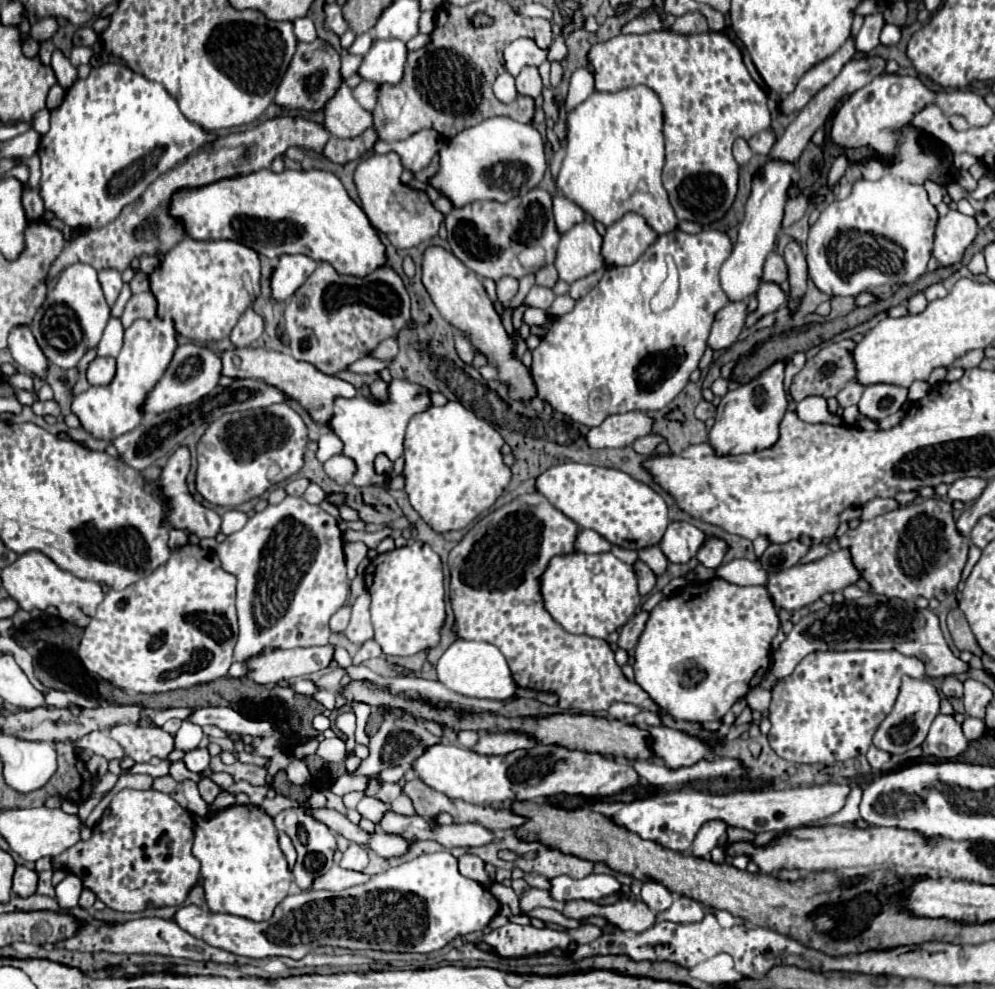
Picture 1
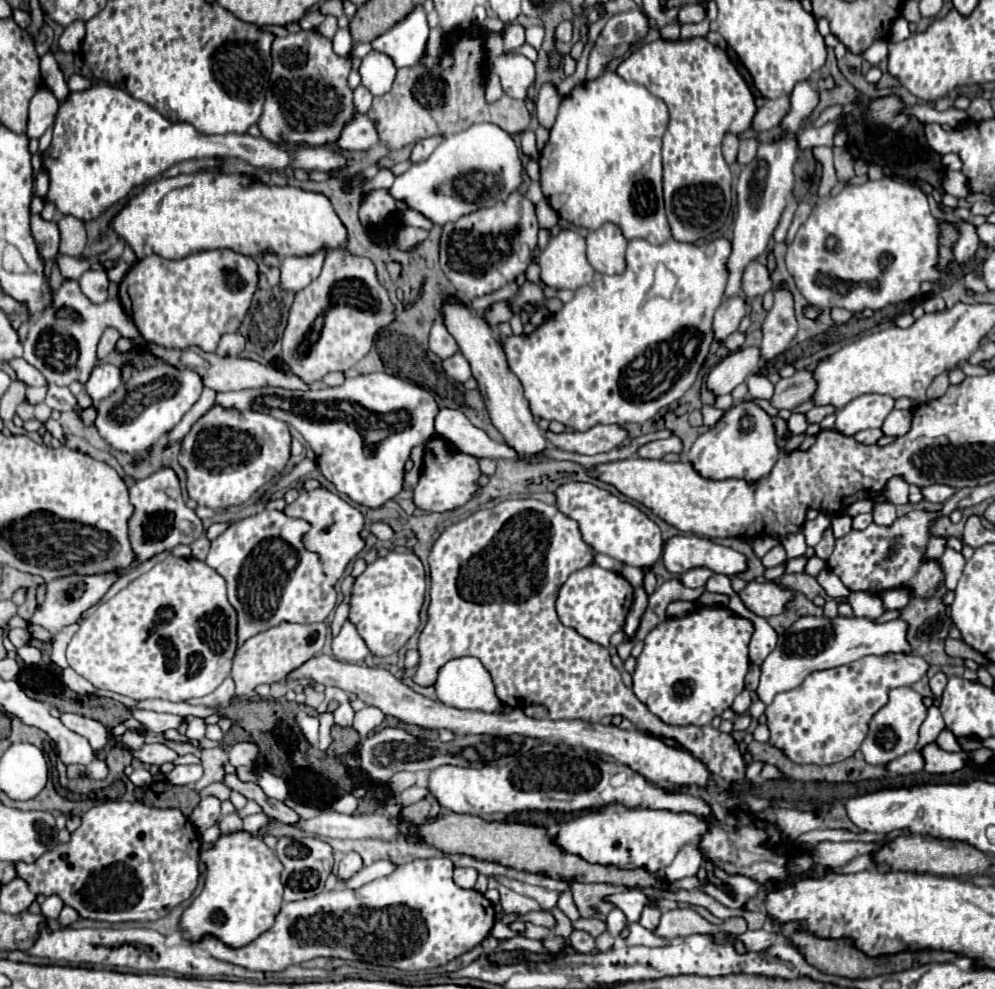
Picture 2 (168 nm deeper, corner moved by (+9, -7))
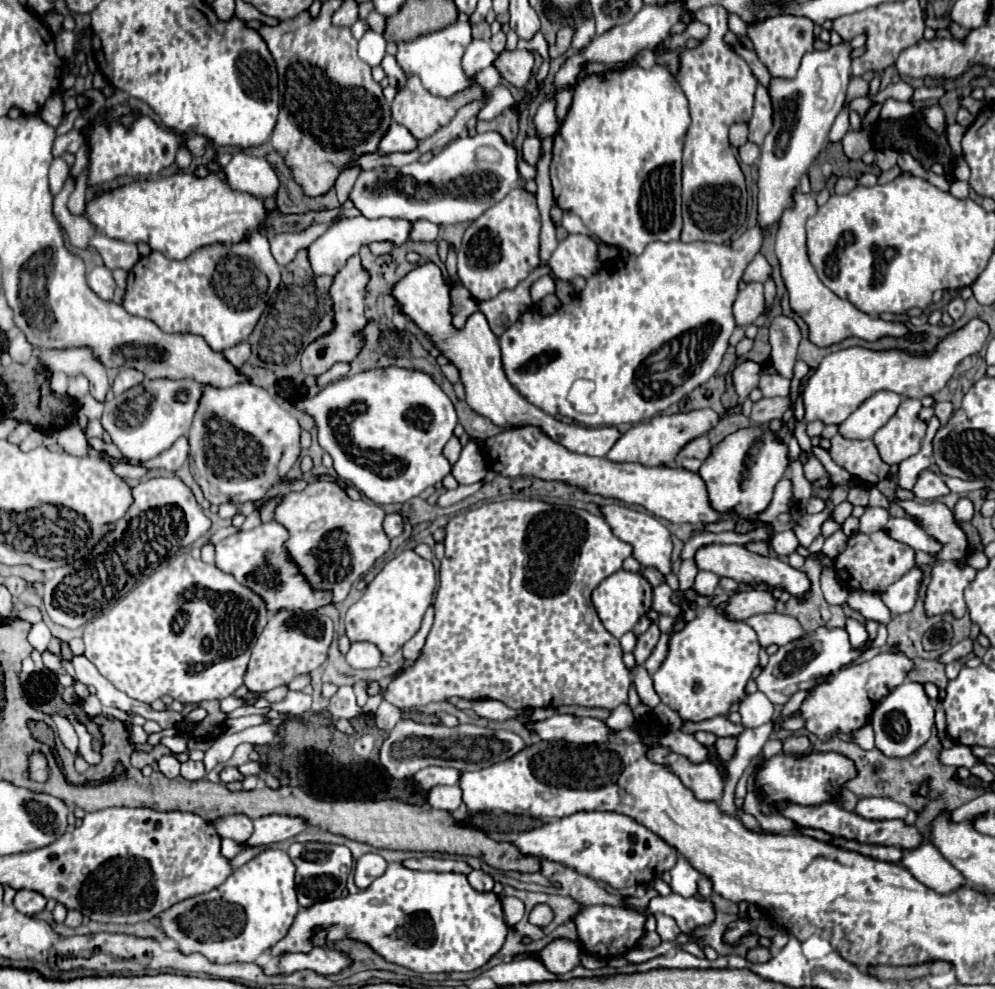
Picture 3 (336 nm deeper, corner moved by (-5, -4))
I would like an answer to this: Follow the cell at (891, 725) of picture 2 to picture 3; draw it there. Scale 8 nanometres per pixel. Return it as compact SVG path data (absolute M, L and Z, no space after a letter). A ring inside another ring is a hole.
M916 682L900 684L900 688L892 690L890 696L876 708L870 718L870 724L876 734L876 748L884 756L908 758L910 754L914 754L922 744L926 744L934 726L934 708L924 692L924 686Z

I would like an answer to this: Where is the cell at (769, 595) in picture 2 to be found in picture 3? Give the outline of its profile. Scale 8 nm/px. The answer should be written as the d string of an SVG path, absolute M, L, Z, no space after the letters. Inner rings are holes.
M746 590L730 598L726 606L726 616L732 620L744 620L754 614L776 612L776 598L770 590Z

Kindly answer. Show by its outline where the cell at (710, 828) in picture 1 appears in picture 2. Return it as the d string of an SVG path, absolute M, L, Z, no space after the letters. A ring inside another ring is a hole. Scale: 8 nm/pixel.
M696 843L684 845L674 857L672 865L666 867L664 875L668 881L680 881L684 877L694 877L702 865L702 853Z

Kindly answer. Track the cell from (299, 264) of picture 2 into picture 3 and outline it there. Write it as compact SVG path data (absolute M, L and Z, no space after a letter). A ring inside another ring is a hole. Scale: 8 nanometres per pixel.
M356 216L356 218L348 218L348 220L340 220L336 224L332 224L316 242L310 244L308 248L308 262L310 268L314 272L314 276L334 276L348 260L348 256L358 254L362 244L370 244L376 240L392 240L396 246L404 244L410 232L410 222L404 218L376 218L370 220L366 216Z

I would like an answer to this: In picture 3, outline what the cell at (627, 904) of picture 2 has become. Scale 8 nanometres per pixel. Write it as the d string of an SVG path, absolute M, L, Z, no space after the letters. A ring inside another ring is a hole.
M670 894L670 896L654 896L646 910L646 930L654 930L654 916L656 914L666 914L672 916L682 932L694 932L698 926L706 926L714 920L714 908L708 900L696 900L694 896L680 896L680 894Z

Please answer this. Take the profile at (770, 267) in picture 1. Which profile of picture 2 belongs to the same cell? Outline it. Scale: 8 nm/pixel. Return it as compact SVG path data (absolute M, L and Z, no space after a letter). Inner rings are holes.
M758 261L748 263L748 267L742 273L742 293L746 297L756 297L756 295L764 295L768 289L772 289L768 269Z

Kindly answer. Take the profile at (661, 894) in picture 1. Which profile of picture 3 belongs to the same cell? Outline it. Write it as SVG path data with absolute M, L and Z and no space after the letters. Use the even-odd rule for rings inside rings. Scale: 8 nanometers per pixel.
M660 914L660 916L656 916L656 932L662 940L674 940L680 934L680 928L670 916Z

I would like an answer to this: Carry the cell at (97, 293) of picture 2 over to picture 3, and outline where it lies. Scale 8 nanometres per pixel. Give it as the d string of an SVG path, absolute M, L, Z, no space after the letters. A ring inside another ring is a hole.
M96 266L90 274L88 274L88 286L102 298L102 300L112 300L114 298L114 290L116 290L116 282L112 278L112 270L108 270L106 266Z

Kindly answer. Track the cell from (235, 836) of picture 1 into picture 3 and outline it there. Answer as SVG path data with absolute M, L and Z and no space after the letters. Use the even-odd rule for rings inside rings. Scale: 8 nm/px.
M268 848L268 850L260 852L256 858L252 858L250 862L246 862L244 866L240 866L238 870L234 870L226 878L226 882L220 884L218 888L210 890L208 894L194 896L192 900L174 904L172 908L168 908L168 912L162 912L158 916L160 926L164 928L164 932L170 938L174 938L178 942L178 948L184 954L200 952L208 960L220 962L220 964L224 964L224 962L254 962L260 954L268 952L272 944L276 944L278 940L282 940L286 936L296 912L300 910L298 900L296 900L294 870L296 868L284 850Z

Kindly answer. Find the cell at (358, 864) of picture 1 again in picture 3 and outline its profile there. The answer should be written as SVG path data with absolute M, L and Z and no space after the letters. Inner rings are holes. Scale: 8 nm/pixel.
M368 852L364 854L362 858L356 860L356 868L354 868L354 880L356 880L356 886L362 890L362 888L368 888L378 876L384 874L386 870L386 860L380 856L380 854L374 854L374 852Z

